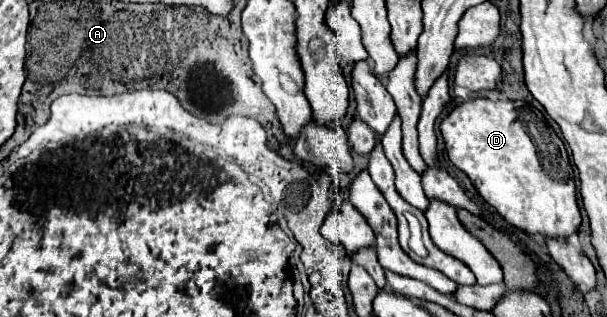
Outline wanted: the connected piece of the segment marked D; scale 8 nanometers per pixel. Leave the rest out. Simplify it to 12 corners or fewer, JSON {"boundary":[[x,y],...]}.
{"boundary":[[525,101],[441,121],[451,163],[507,223],[579,231],[561,137]]}

